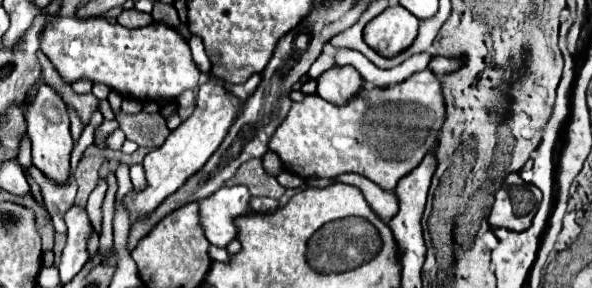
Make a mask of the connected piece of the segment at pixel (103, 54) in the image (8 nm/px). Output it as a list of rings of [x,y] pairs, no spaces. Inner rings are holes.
[[[49,16],[39,42],[43,54],[51,60],[65,82],[73,84],[87,78],[91,82],[107,84],[123,98],[129,96],[141,102],[175,100],[185,90],[195,90],[201,74],[199,66],[193,62],[187,40],[163,22],[131,30],[121,24],[109,24],[103,18],[77,20]]]

